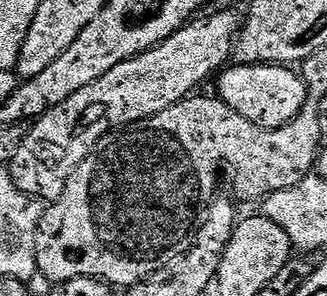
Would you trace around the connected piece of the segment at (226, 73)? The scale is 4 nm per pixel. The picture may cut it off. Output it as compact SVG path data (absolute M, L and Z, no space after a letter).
M261 64L259 66L229 65L219 71L215 79L215 93L226 106L238 116L250 120L257 130L273 130L290 124L302 110L308 98L308 89L303 77L295 69L284 64Z

